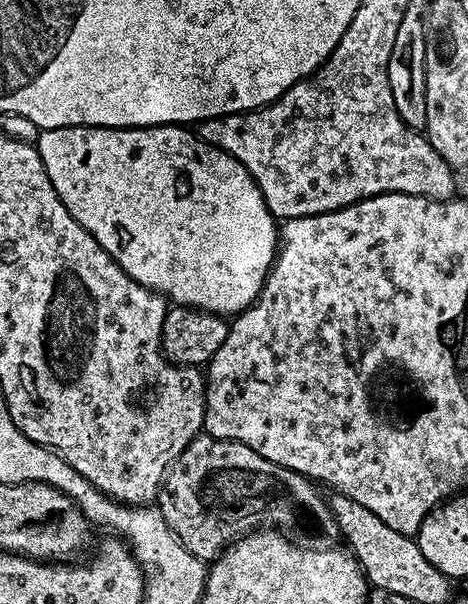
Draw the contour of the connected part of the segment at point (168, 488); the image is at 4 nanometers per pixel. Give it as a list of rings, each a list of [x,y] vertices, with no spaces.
[[[201,435],[185,447],[168,468],[158,498],[158,507],[174,535],[198,560],[211,563],[245,533],[271,527],[277,531],[300,529],[304,521],[332,521],[332,510],[325,494],[320,494],[307,477],[262,459],[258,451],[237,441],[223,441],[217,437]]]

